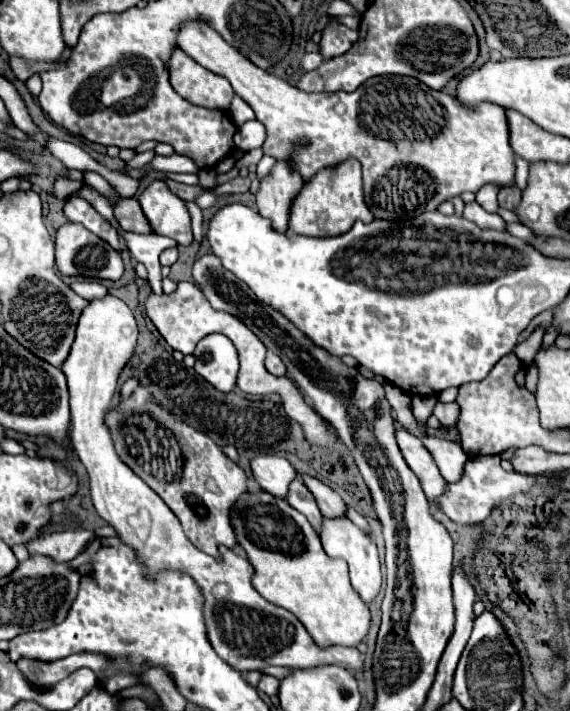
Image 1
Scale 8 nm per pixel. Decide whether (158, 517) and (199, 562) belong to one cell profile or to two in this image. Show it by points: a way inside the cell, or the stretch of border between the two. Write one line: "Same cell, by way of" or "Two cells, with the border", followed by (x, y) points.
Same cell, by way of (176, 543)

